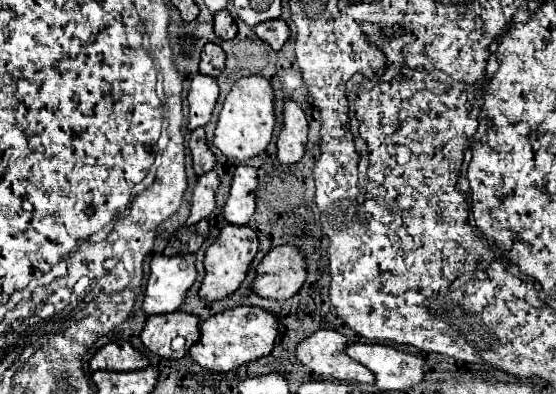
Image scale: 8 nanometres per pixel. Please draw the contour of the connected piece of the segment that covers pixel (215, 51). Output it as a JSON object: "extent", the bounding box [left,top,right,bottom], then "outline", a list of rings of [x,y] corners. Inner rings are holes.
{"extent":[201,44,225,78],"outline":[[[207,44],[201,52],[201,74],[217,78],[225,68],[225,52],[219,44]]]}

